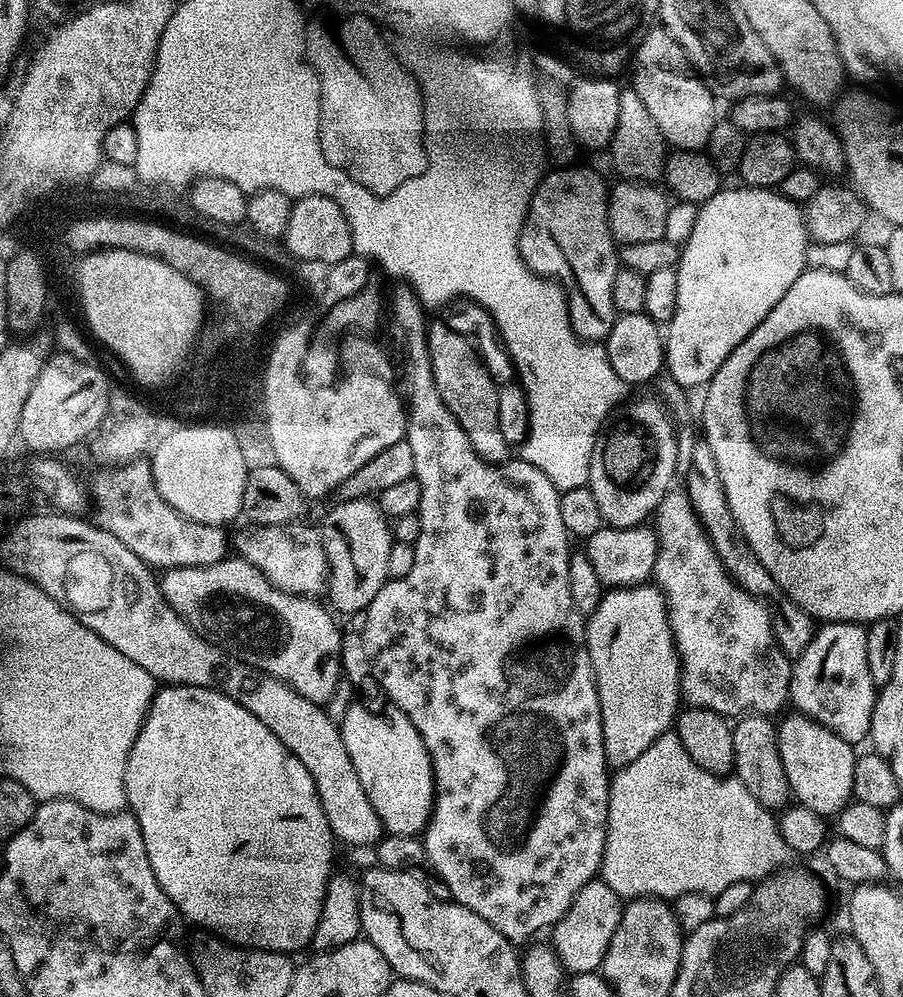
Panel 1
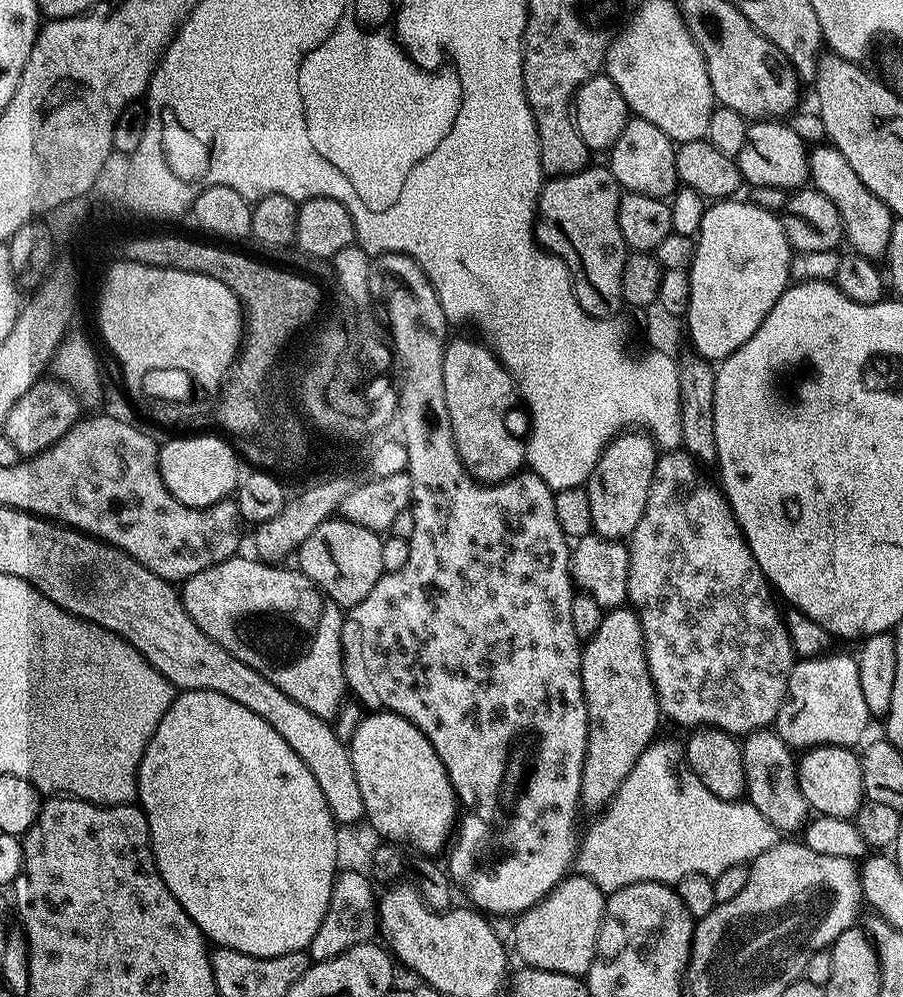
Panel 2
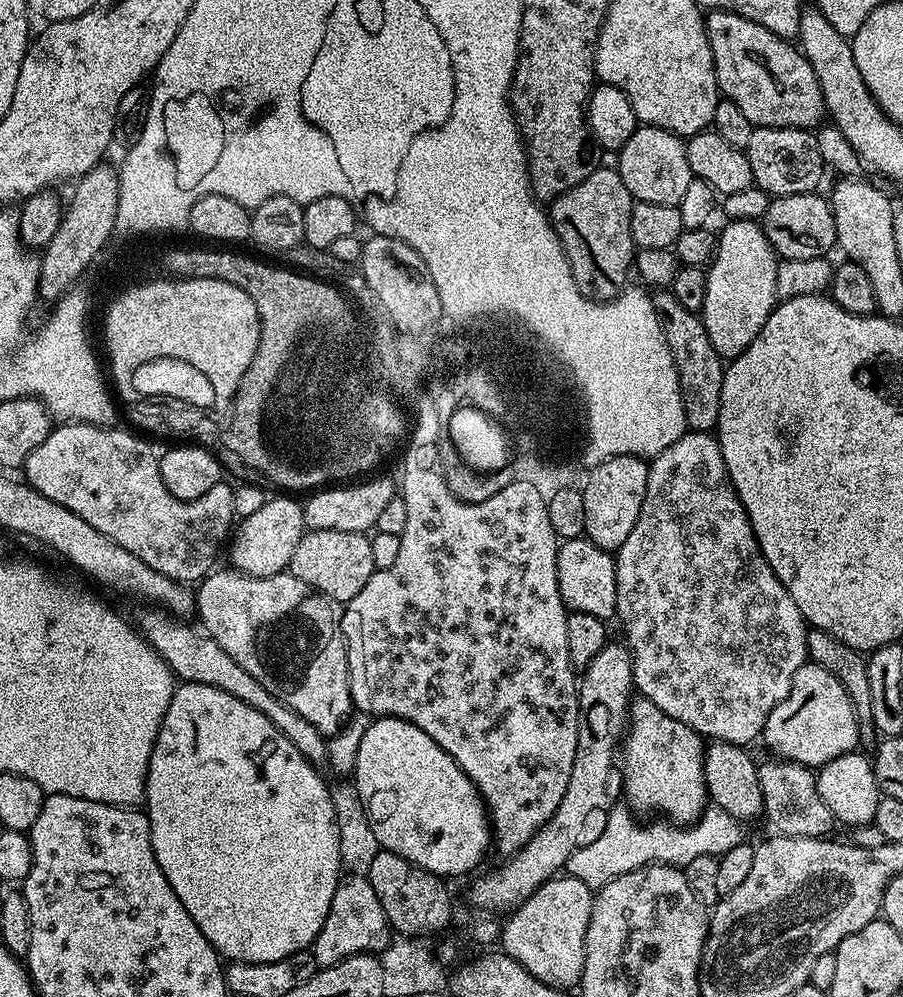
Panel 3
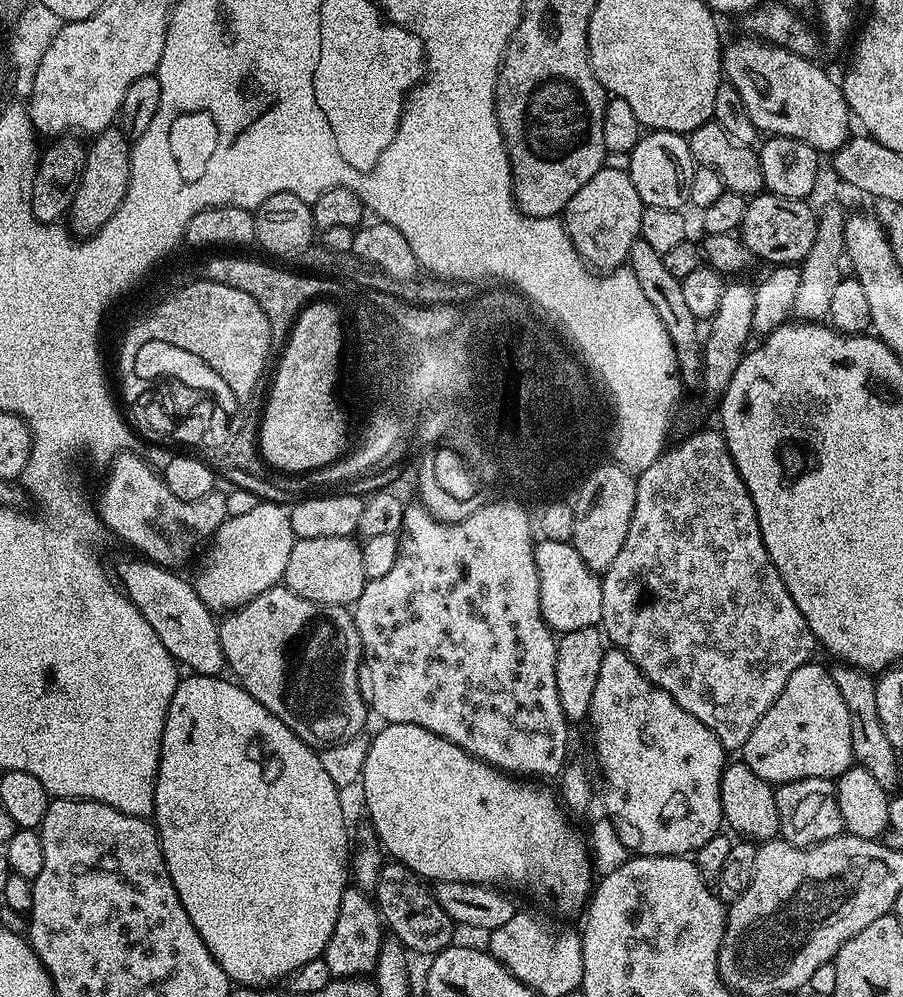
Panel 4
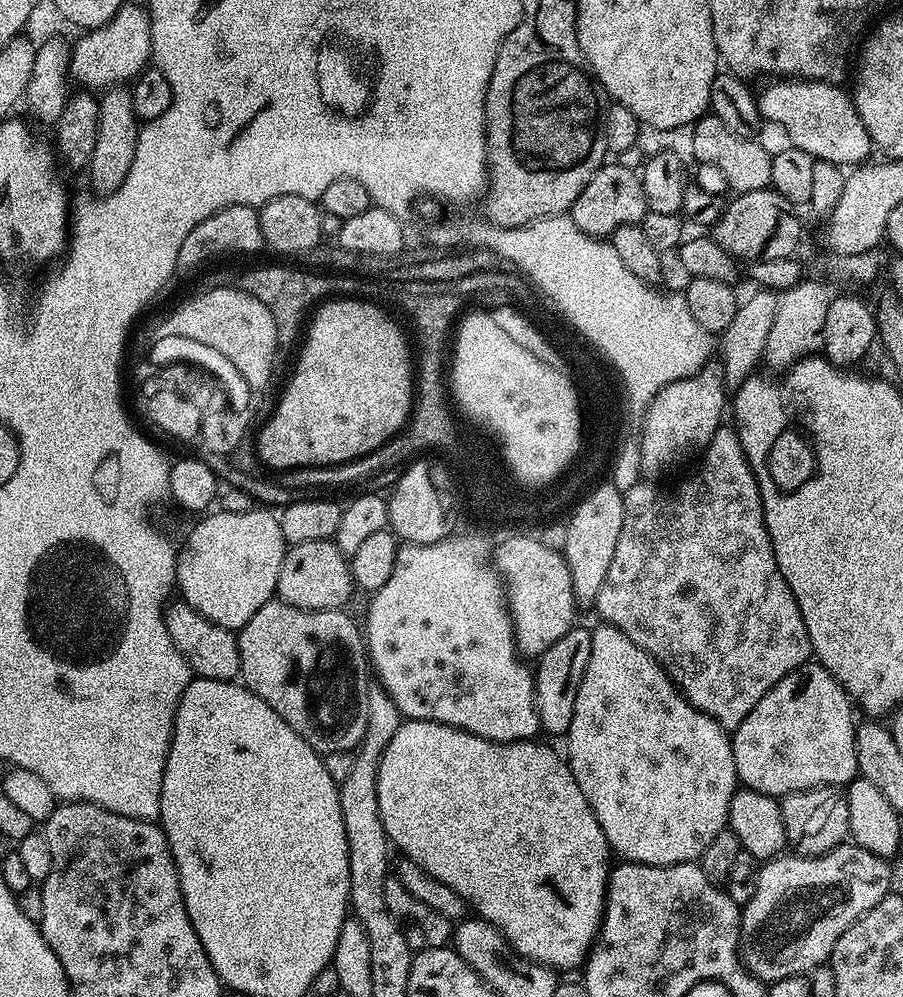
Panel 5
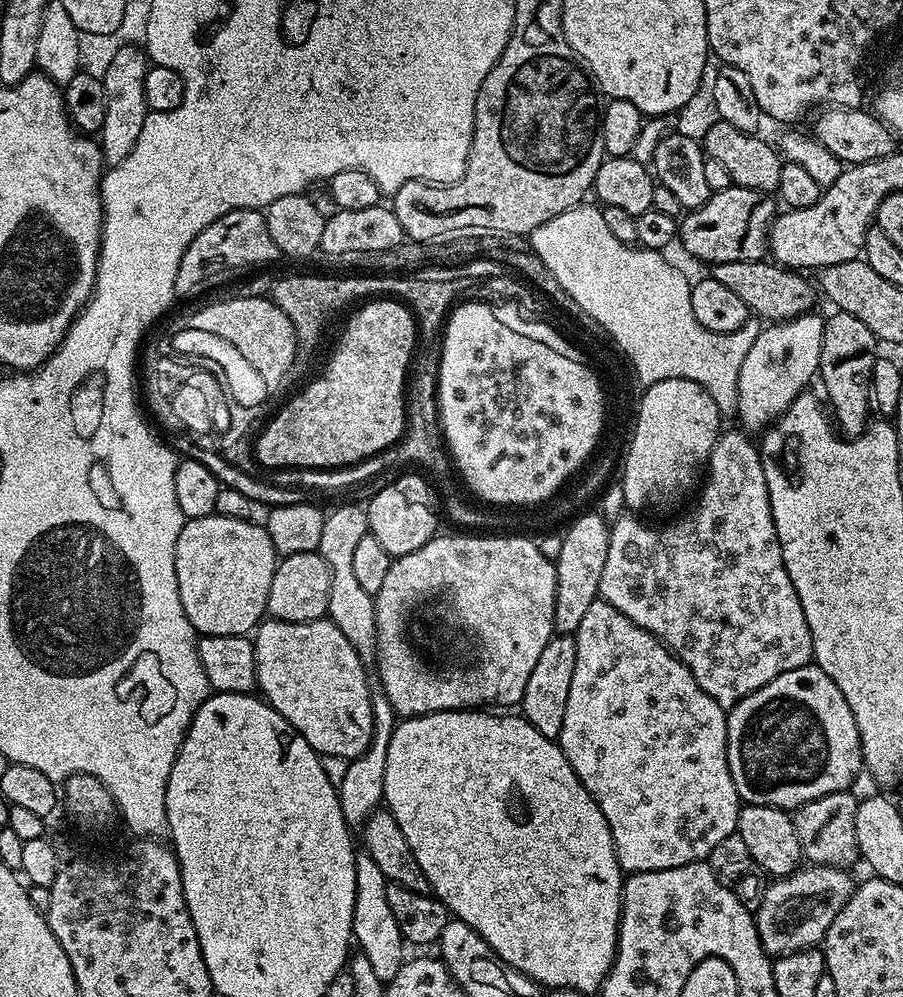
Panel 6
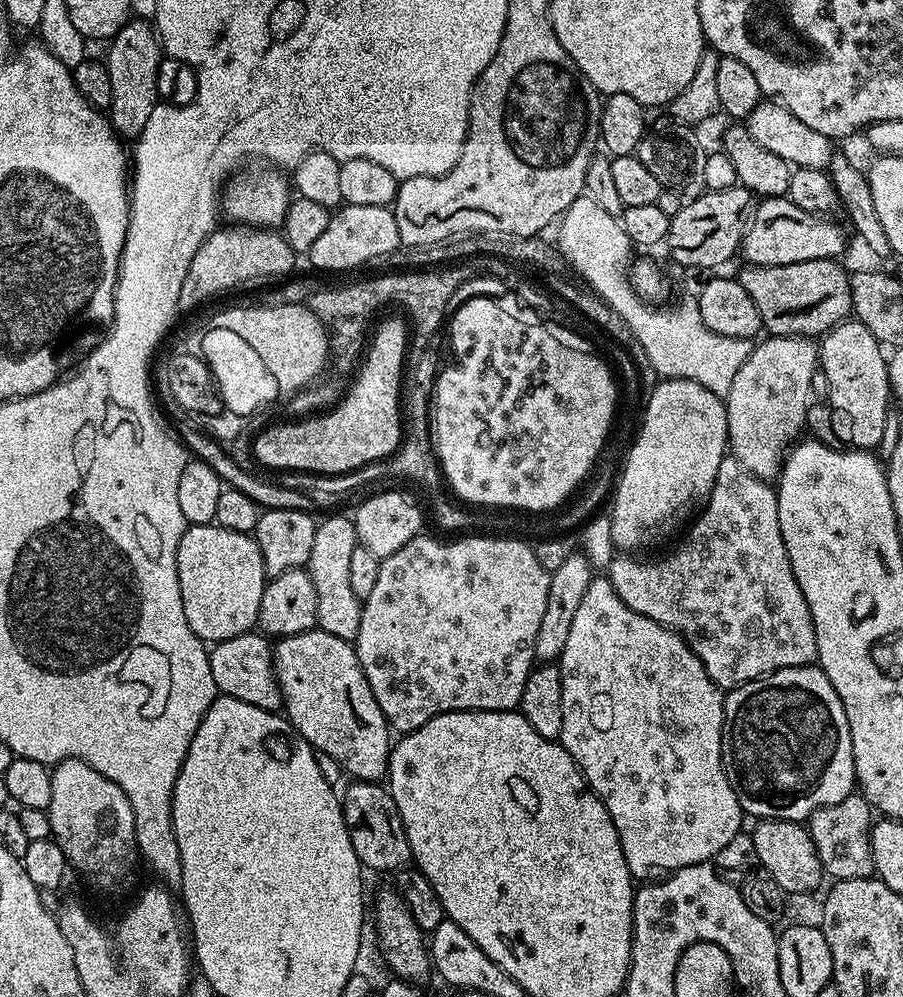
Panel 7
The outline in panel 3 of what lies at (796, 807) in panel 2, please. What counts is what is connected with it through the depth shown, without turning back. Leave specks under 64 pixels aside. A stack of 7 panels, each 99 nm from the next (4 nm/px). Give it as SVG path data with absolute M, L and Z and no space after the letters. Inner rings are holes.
M768 758L765 764L759 765L760 785L764 799L764 816L773 824L775 831L781 836L805 836L819 840L827 837L834 825L834 817L830 806L822 802L822 794L818 794L816 772L813 769L791 762L777 762Z

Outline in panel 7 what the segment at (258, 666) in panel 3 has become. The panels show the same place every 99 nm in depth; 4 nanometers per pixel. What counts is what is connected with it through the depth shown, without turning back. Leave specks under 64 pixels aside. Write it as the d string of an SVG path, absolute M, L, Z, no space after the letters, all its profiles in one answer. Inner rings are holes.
M319 630L279 637L272 649L272 667L276 669L276 681L280 684L283 711L308 744L317 752L330 754L349 777L373 782L387 777L390 755L388 720L382 714L382 706L378 706L378 698L374 698L374 690L370 690L370 682L366 682L366 674L362 674L358 654L349 641Z

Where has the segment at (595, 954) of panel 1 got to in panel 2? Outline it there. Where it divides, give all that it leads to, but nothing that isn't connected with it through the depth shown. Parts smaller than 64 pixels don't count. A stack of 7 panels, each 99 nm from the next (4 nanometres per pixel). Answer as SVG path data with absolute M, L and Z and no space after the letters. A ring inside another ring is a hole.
M579 874L565 876L542 902L520 913L516 924L516 952L530 968L587 977L604 921L606 894L593 880Z

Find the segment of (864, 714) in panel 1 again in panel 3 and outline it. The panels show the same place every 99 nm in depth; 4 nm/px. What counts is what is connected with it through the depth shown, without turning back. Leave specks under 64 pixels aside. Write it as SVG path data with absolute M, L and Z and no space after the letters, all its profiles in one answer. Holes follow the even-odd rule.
M805 662L794 674L790 694L766 718L762 741L773 757L784 762L802 764L813 770L829 764L847 752L857 751L860 744L860 727L850 702L850 694L830 670Z

